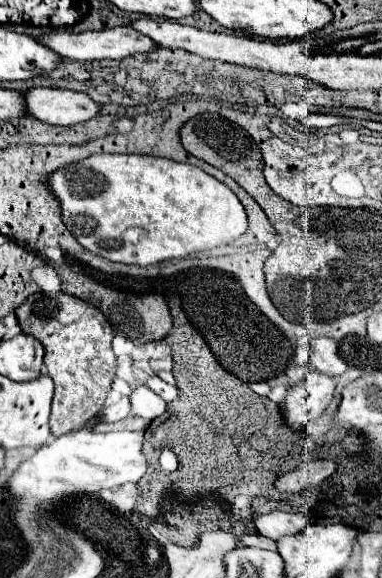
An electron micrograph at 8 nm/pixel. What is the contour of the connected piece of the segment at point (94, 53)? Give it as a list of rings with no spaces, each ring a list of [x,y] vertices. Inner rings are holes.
[[[122,25],[122,27],[112,27],[112,29],[104,29],[104,31],[86,31],[86,33],[48,33],[42,37],[36,37],[38,41],[46,43],[50,49],[54,49],[58,55],[66,57],[66,59],[74,59],[74,61],[94,61],[94,59],[126,59],[132,57],[136,53],[150,53],[158,49],[158,43],[154,43],[154,39],[142,35],[140,31]]]

